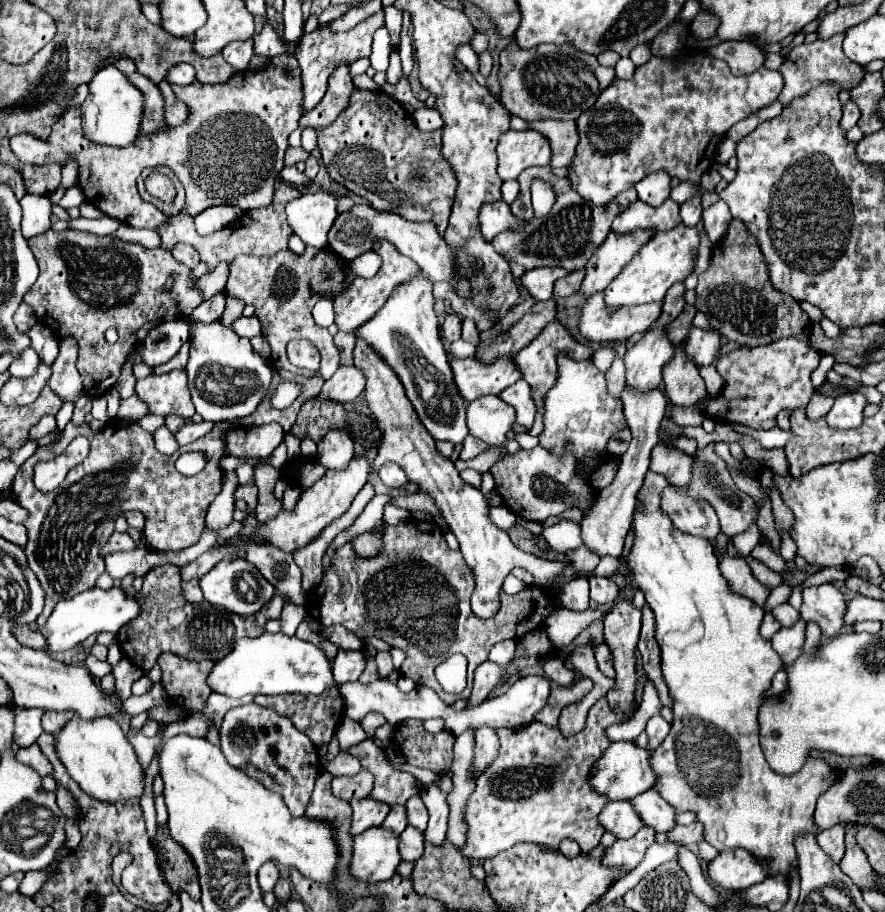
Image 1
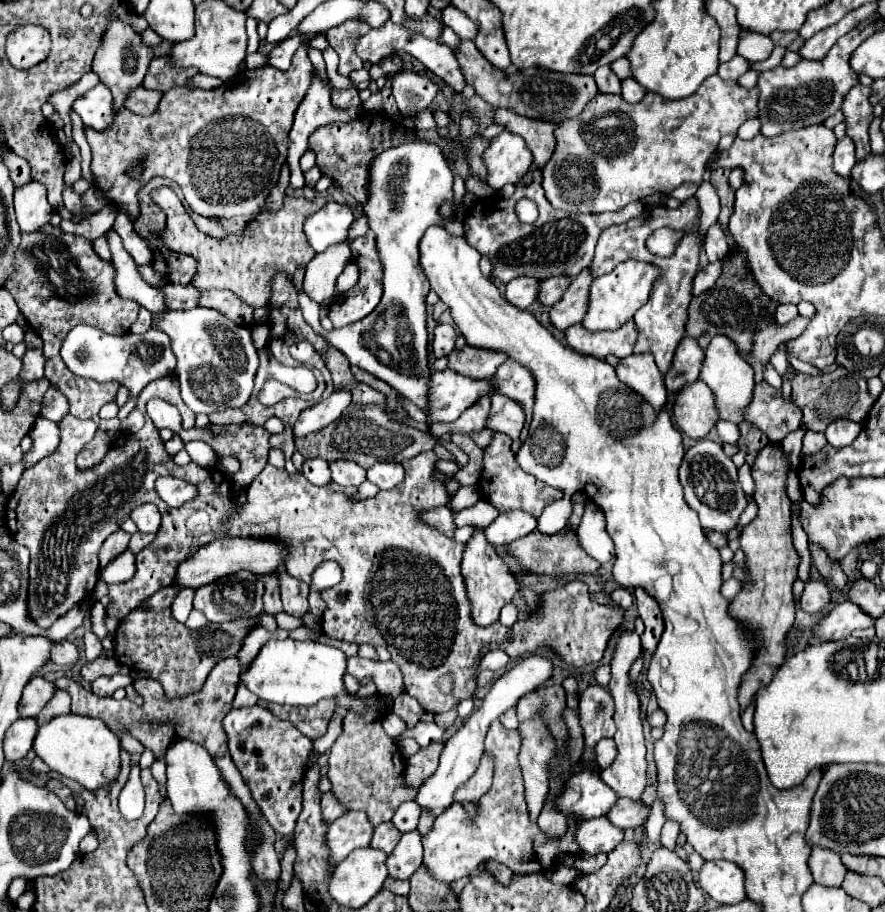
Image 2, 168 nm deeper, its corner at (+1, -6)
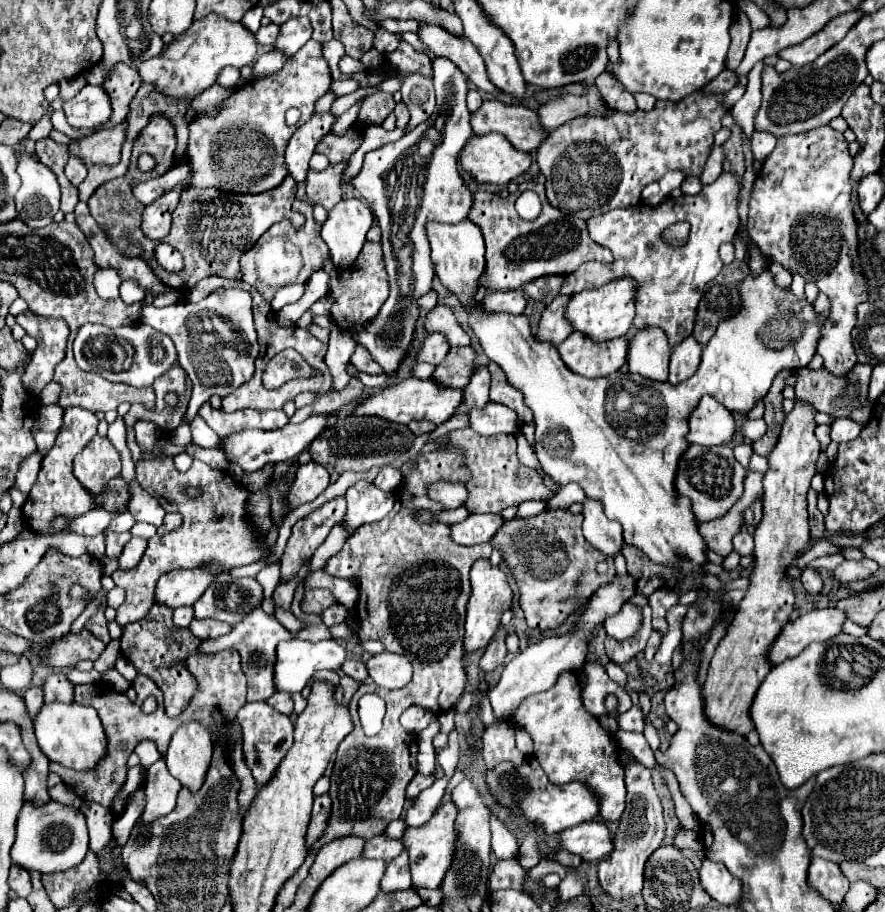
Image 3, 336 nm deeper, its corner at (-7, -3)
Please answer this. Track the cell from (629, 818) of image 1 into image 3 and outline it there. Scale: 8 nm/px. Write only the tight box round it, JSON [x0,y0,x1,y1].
[556,821,612,861]

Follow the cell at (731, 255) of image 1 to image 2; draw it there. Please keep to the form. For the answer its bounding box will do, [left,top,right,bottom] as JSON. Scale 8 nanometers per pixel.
[686,250,778,352]

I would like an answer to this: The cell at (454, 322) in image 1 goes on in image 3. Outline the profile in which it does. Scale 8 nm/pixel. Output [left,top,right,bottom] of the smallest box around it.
[416,333,448,365]

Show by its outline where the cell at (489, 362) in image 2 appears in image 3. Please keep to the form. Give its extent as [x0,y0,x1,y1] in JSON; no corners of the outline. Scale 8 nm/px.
[432,345,476,389]

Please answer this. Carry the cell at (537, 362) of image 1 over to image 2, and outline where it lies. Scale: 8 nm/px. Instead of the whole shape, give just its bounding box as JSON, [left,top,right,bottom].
[494,362,536,442]

